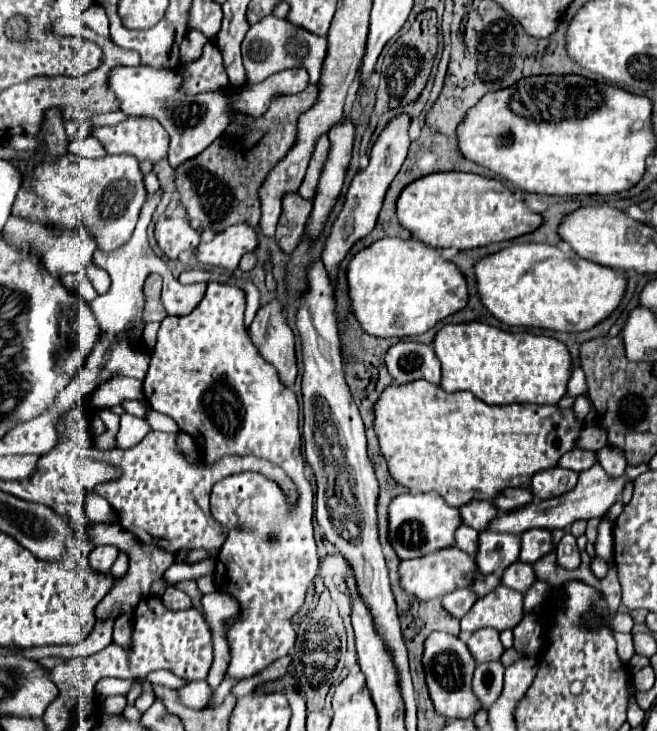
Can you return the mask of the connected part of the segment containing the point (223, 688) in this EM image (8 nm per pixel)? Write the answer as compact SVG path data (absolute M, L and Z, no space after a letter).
M224 679L216 691L214 691L214 697L212 697L212 705L210 705L210 709L218 707L218 705L226 699L226 696L229 695L232 687L234 687L238 681L239 680L237 679Z

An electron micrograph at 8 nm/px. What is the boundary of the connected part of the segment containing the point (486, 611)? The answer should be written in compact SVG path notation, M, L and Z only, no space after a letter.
M500 585L486 597L480 597L460 619L460 637L466 641L482 627L492 627L496 631L512 629L522 617L522 593Z

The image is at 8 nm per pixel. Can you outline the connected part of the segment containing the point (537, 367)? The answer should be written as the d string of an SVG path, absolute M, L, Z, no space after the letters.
M450 323L444 325L434 337L434 353L442 363L440 387L448 393L470 391L478 399L490 405L506 403L536 403L536 405L556 405L566 393L566 383L570 377L570 353L564 343L530 333L510 333L486 323Z

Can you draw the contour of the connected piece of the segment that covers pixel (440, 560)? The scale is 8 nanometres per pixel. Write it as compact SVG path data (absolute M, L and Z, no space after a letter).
M450 545L446 549L438 549L438 553L430 553L420 559L410 559L410 561L400 561L398 565L398 577L400 577L400 587L408 593L414 595L418 601L430 601L438 599L450 591L468 587L474 581L476 565L472 555L464 553L456 545Z

